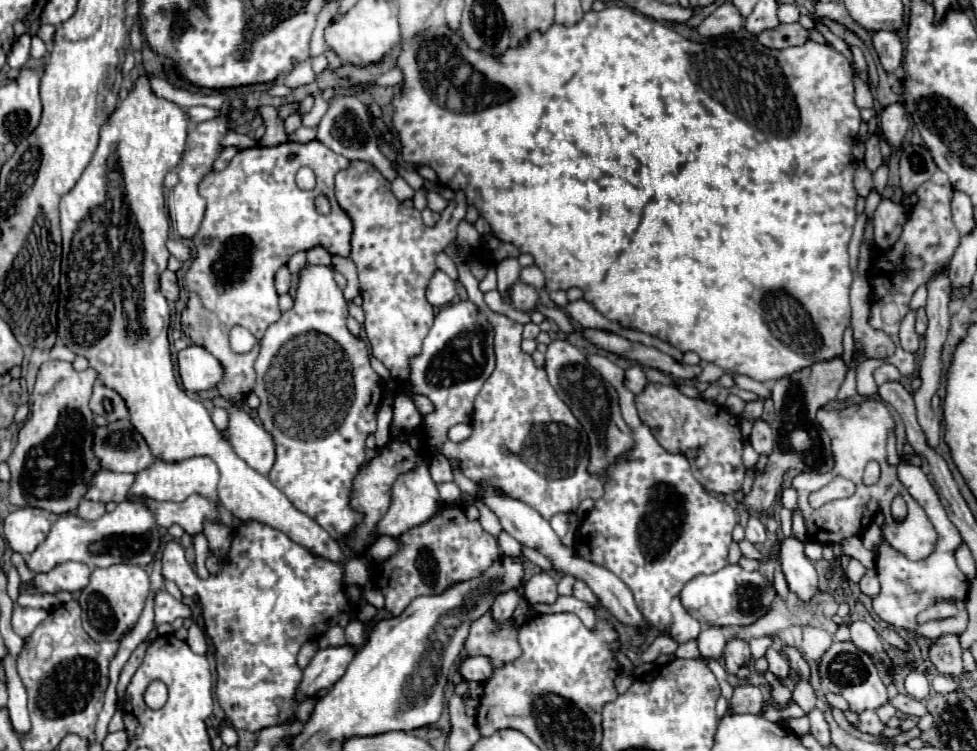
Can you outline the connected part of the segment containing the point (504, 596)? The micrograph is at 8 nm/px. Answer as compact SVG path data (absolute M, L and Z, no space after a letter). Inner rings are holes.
M512 589L512 591L504 591L504 593L496 595L494 605L492 605L492 613L494 613L494 617L500 619L500 621L512 617L512 613L514 613L514 609L516 609L516 605L518 605L518 599L520 599L520 595L518 595L516 589Z

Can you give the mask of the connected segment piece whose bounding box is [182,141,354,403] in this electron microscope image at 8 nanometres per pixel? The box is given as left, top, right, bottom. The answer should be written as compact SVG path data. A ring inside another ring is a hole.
M286 141L276 147L242 149L234 155L234 159L224 171L220 173L210 171L200 181L198 191L206 199L206 215L200 225L200 235L196 233L196 237L192 239L196 247L196 257L192 259L192 265L188 267L186 277L184 277L190 297L188 297L186 309L182 311L182 331L194 345L200 345L206 351L210 351L224 367L224 379L216 385L220 397L232 403L240 403L254 389L254 383L256 383L254 361L258 357L258 345L248 353L234 353L228 347L228 333L234 325L242 325L256 339L260 339L264 331L268 329L268 325L280 319L278 293L274 289L276 271L284 267L294 253L308 251L312 247L324 247L330 255L342 255L342 257L350 255L350 237L354 229L352 219L336 203L336 197L334 197L334 175L346 167L350 167L350 161L344 159L342 155L336 155L332 149L324 147L320 141L310 141L310 143ZM290 153L294 153L296 157L288 159ZM304 165L310 167L318 179L312 191L300 191L294 183L296 171ZM320 193L330 197L330 203L332 203L330 215L318 215L314 209L314 197Z

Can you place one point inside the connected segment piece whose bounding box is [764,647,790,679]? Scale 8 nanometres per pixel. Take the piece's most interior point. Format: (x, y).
(777, 664)

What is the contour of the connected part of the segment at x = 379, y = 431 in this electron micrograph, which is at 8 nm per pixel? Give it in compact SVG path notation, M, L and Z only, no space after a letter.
M382 404L377 412L376 443L384 447L388 443L388 431L392 422L393 410L391 406Z

